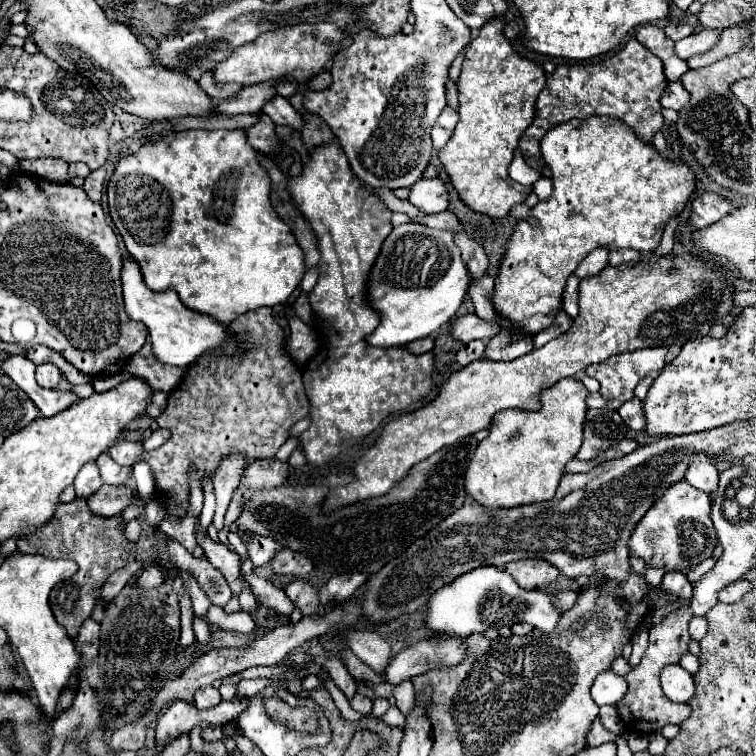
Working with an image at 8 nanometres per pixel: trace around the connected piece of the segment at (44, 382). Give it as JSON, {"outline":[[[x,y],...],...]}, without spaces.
{"outline":[[[38,364],[36,366],[36,382],[42,388],[58,388],[62,380],[62,374],[58,372],[58,368],[54,364]]]}

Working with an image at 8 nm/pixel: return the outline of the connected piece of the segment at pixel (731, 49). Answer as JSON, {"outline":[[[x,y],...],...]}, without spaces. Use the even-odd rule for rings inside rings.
{"outline":[[[748,20],[748,22],[744,22],[744,24],[740,24],[740,26],[732,26],[732,28],[726,28],[724,32],[722,32],[722,40],[720,40],[720,44],[710,52],[710,54],[706,54],[706,56],[694,56],[694,58],[690,58],[688,60],[688,64],[690,64],[690,68],[702,68],[702,66],[710,66],[710,64],[714,64],[714,62],[718,62],[718,60],[722,60],[724,56],[732,56],[732,54],[736,54],[748,40],[750,40],[750,32],[752,32],[752,20]]]}

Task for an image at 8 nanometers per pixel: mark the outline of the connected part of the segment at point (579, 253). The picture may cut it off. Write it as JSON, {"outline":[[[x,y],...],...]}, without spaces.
{"outline":[[[596,116],[584,122],[570,120],[562,126],[558,124],[544,134],[540,148],[542,158],[552,172],[552,194],[550,198],[538,202],[526,220],[520,220],[514,226],[494,278],[492,306],[504,320],[510,322],[512,340],[534,336],[554,322],[550,316],[562,308],[562,290],[566,278],[574,274],[576,266],[594,248],[610,246],[654,252],[666,222],[686,208],[694,192],[694,172],[688,166],[660,158],[654,146],[638,140],[638,136],[634,136],[634,132],[628,130],[620,120]]]}

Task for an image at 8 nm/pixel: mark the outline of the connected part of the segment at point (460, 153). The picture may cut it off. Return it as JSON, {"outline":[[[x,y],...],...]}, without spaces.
{"outline":[[[500,18],[490,20],[466,46],[462,72],[456,82],[460,120],[452,138],[438,152],[460,200],[470,210],[490,218],[504,218],[514,204],[522,204],[532,192],[532,186],[522,186],[508,176],[508,166],[520,136],[534,118],[536,98],[546,84],[546,72],[518,56],[502,36],[502,28],[504,22]]]}

